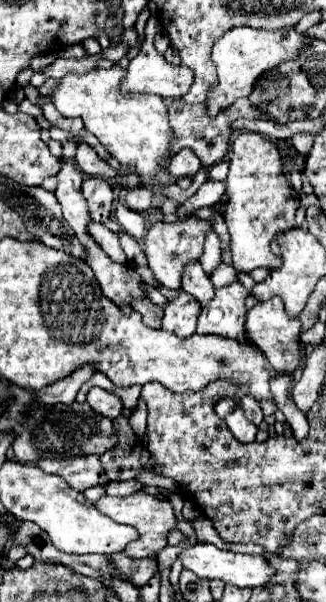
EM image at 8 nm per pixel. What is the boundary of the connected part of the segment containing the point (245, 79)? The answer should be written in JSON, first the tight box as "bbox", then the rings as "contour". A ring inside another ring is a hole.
{"bbox":[206,26,310,114],"contour":[[[240,26],[240,28],[232,28],[230,32],[226,32],[212,48],[212,60],[218,66],[220,82],[218,86],[210,90],[208,100],[206,100],[210,114],[218,114],[220,110],[232,106],[234,100],[242,96],[250,96],[254,90],[254,84],[264,72],[274,70],[282,66],[284,62],[296,60],[302,48],[306,48],[308,44],[310,44],[310,36],[300,34],[294,28],[280,28],[274,32],[268,32],[268,30],[250,28],[250,26]]]}

